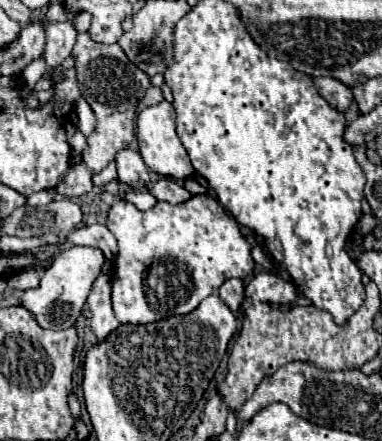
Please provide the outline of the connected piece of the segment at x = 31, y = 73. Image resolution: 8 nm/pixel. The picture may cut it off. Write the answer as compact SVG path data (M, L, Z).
M41 57L41 59L33 61L33 63L23 71L23 75L21 75L23 87L25 87L27 91L31 91L31 89L35 87L35 83L41 79L43 71L45 71L45 61L43 61L43 57Z

